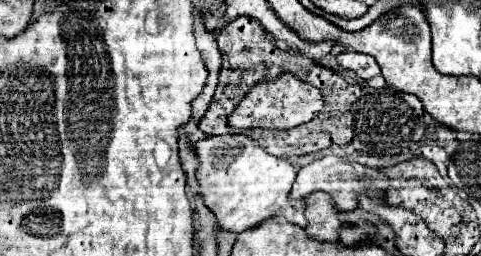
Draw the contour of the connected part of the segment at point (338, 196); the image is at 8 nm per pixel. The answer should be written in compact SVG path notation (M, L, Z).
M327 155L327 157L317 159L317 161L313 161L313 163L299 169L297 179L293 183L291 197L299 199L299 197L307 197L311 191L327 191L341 211L351 211L359 205L361 195L381 199L381 197L385 197L387 189L389 189L389 179L383 173L383 169L373 169L369 165L363 165L363 163L355 163L347 157Z

